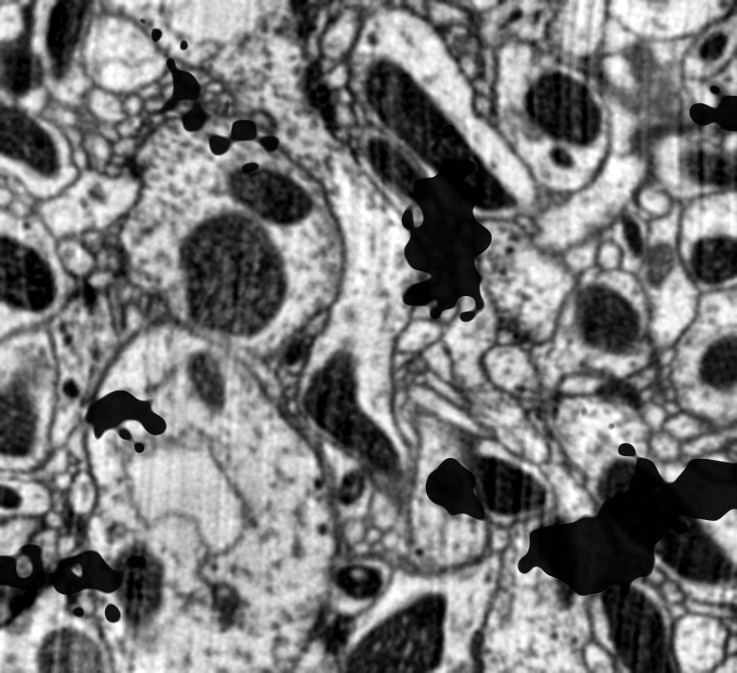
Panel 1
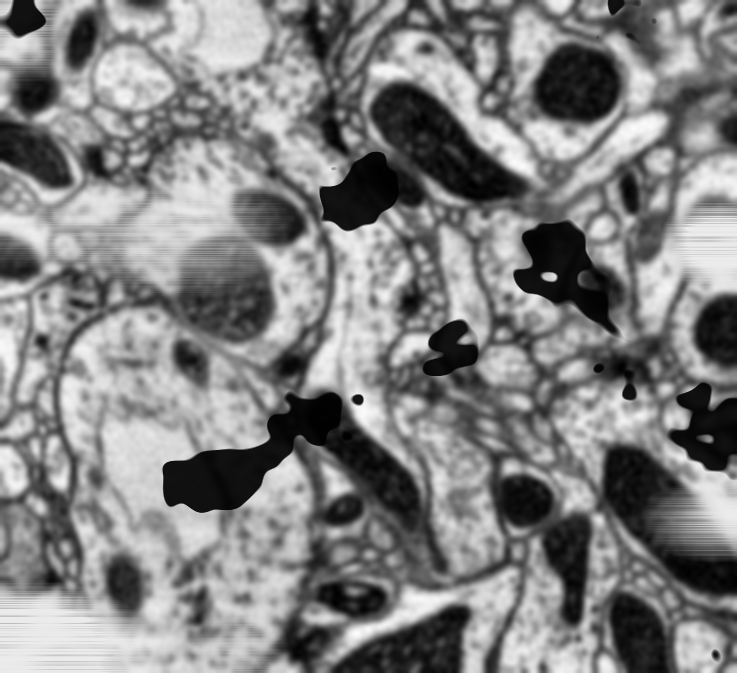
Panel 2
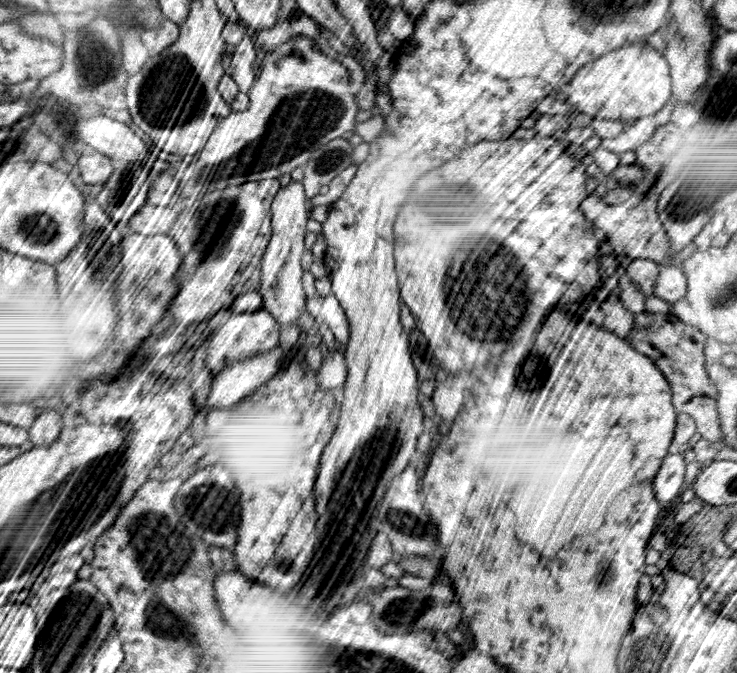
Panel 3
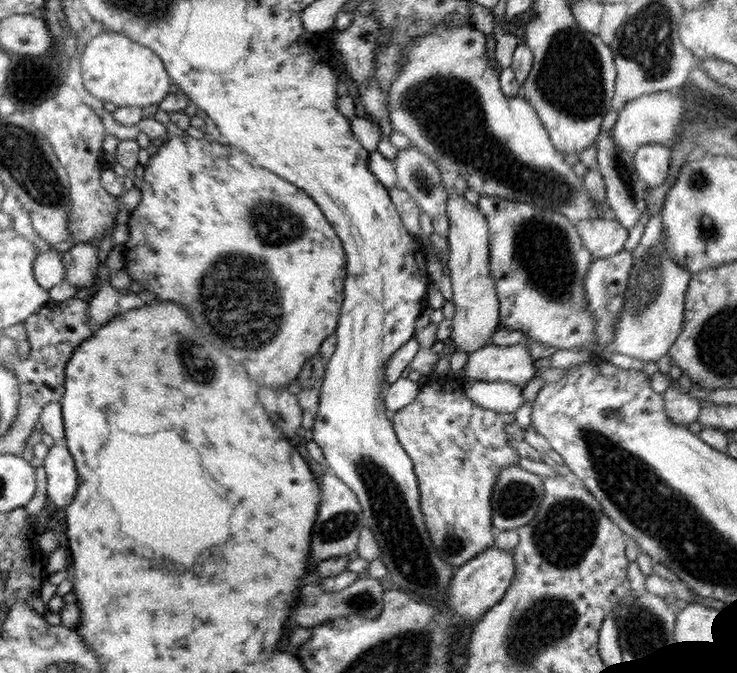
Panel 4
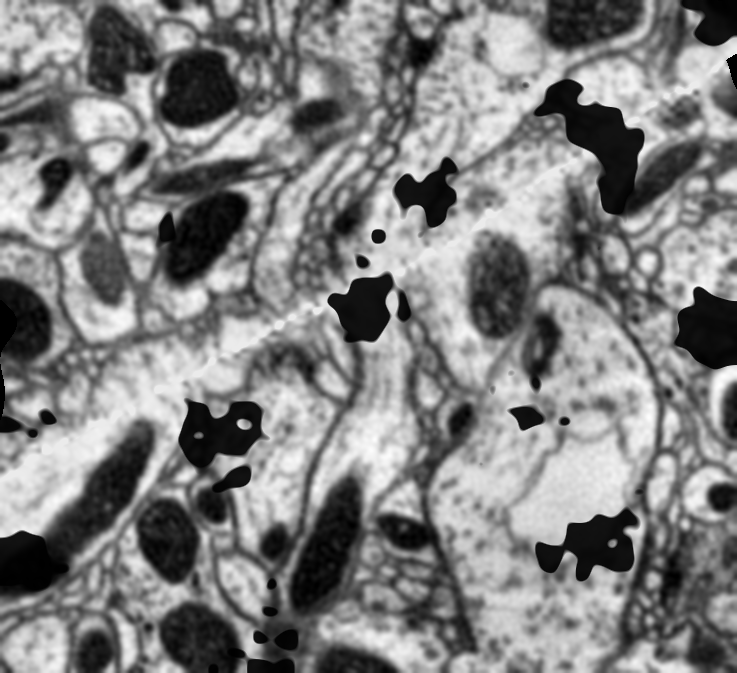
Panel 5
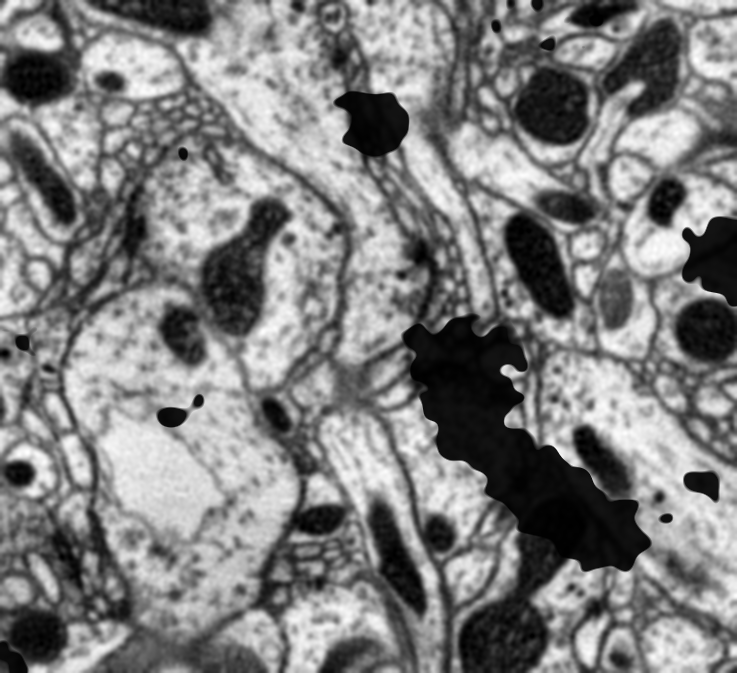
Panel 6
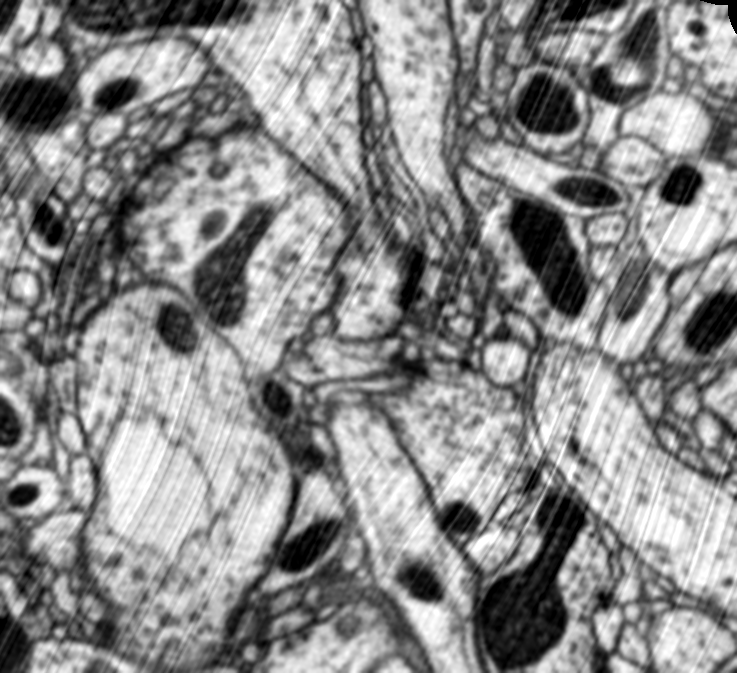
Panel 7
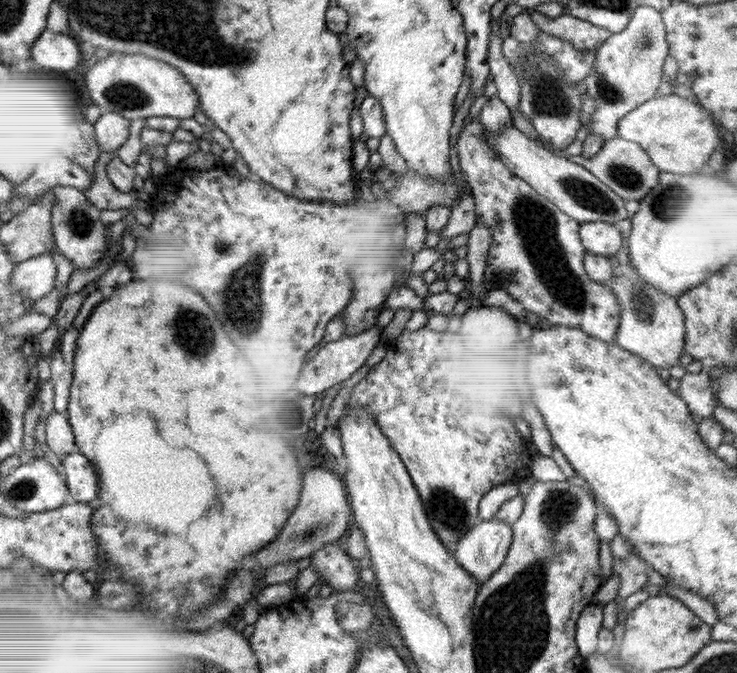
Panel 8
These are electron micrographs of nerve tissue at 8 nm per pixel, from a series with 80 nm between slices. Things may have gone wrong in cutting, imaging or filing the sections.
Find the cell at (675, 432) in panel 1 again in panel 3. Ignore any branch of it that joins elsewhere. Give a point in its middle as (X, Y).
(22, 416)

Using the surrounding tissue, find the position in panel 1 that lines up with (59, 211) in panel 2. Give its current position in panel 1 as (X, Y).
(55, 209)

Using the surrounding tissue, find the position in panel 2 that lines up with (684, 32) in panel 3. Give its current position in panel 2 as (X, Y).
(79, 31)

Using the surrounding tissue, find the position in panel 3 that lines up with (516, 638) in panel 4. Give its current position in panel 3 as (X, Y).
(212, 656)

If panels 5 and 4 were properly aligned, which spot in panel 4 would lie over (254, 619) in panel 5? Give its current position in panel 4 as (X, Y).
(479, 606)

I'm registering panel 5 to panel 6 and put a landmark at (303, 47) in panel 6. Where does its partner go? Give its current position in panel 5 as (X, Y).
(454, 56)

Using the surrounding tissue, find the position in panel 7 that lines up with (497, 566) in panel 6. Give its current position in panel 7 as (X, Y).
(518, 547)

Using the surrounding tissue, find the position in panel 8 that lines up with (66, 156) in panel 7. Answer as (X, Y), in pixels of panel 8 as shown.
(86, 146)

